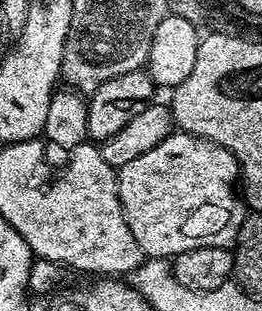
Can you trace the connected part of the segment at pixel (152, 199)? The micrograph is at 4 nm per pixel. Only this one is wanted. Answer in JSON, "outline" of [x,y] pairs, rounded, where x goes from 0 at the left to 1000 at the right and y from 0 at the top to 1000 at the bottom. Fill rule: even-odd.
{"outline":[[[664,421],[634,447],[618,447],[618,460],[603,460],[603,473],[573,473],[573,486],[527,498],[527,511],[496,511],[496,524],[466,534],[450,550],[450,579],[458,588],[458,650],[466,653],[466,678],[481,691],[481,717],[496,730],[496,756],[511,756],[511,768],[527,778],[527,794],[542,794],[553,830],[660,833],[656,826],[679,823],[683,814],[691,820],[714,820],[729,797],[874,797],[897,791],[916,720],[939,695],[939,662],[920,624],[908,617],[916,531],[901,521],[901,502],[863,473],[847,473],[813,453],[790,453],[779,441],[744,441],[733,428]]]}

